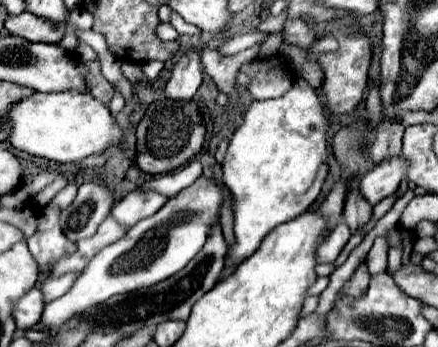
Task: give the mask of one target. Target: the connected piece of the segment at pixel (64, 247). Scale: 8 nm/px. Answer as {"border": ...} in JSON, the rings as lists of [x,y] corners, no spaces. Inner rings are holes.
{"border":[[[45,207],[37,219],[37,231],[29,239],[29,251],[33,253],[43,273],[49,273],[57,257],[73,253],[73,243],[61,231],[59,213],[59,207]]]}

